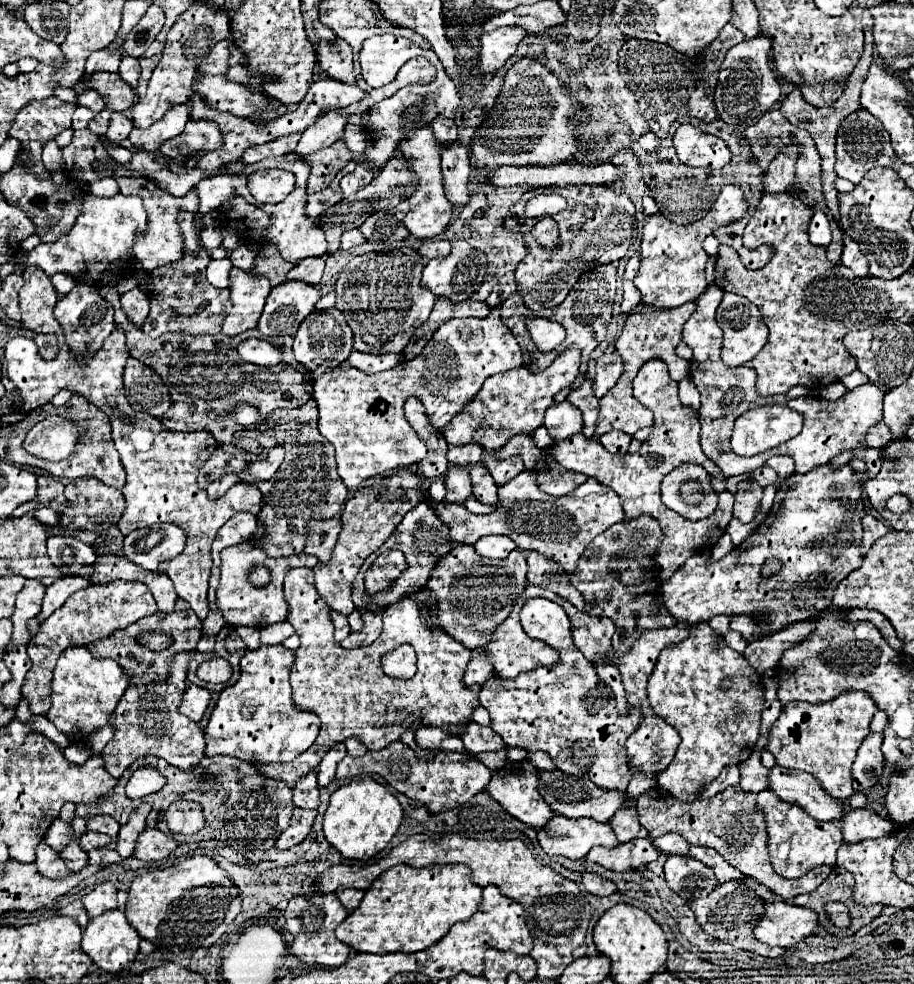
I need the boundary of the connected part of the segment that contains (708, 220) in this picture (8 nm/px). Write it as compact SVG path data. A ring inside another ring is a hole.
M726 186L722 188L718 200L714 202L706 218L694 224L686 226L672 224L662 214L646 216L642 250L640 250L640 270L638 276L634 278L634 286L640 290L642 302L654 308L674 308L686 302L694 302L706 290L704 266L708 262L708 254L702 250L704 238L720 226L728 226L732 222L742 220L746 212L748 212L748 200L744 198L744 192L740 188Z

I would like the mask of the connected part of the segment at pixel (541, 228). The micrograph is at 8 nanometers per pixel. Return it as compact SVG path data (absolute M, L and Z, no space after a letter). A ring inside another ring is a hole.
M542 218L536 222L532 234L546 250L554 250L558 240L558 224L552 218Z

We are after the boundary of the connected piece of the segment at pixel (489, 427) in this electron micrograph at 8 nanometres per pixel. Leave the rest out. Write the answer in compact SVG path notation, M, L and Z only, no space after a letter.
M570 346L562 354L558 354L558 358L542 372L534 374L528 368L520 366L510 372L490 376L484 382L484 386L478 390L478 396L474 396L474 400L470 400L470 404L466 404L466 408L462 408L462 412L454 416L454 420L450 420L450 424L446 424L446 428L442 430L446 442L452 446L464 446L464 444L482 446L482 464L492 474L494 482L498 486L510 482L524 470L524 464L520 456L502 460L496 456L496 452L504 448L512 436L532 434L536 428L544 424L544 412L552 406L554 396L560 390L572 386L574 380L578 378L580 362L582 356L578 352L578 346Z

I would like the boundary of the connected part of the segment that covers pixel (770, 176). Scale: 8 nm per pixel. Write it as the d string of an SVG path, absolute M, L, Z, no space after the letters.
M786 156L774 158L762 182L766 192L784 192L794 182L794 160Z

